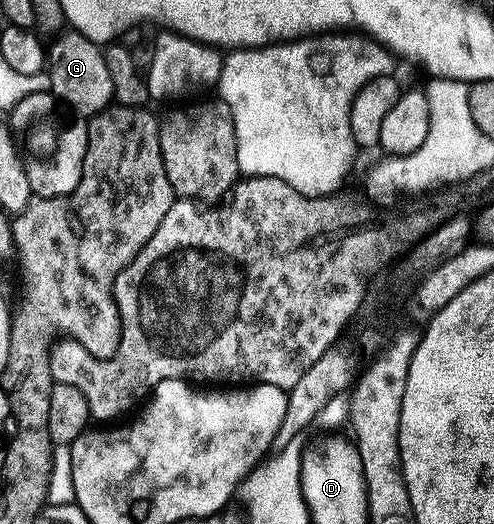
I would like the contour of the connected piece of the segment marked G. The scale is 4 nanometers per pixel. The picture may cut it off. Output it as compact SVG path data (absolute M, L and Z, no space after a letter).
M64 29L46 47L46 74L50 77L50 91L57 100L73 107L80 117L91 117L103 111L113 102L110 69L106 69L106 57L101 44L87 39L75 29Z

